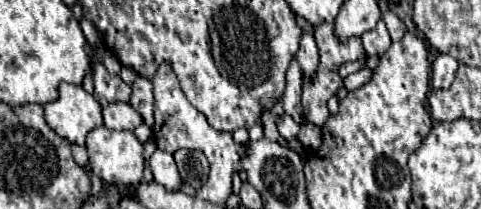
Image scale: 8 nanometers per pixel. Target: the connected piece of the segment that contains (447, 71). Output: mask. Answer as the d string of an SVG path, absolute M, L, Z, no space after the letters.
M438 54L432 62L432 86L434 88L446 88L454 80L454 74L458 70L458 62L448 54Z

